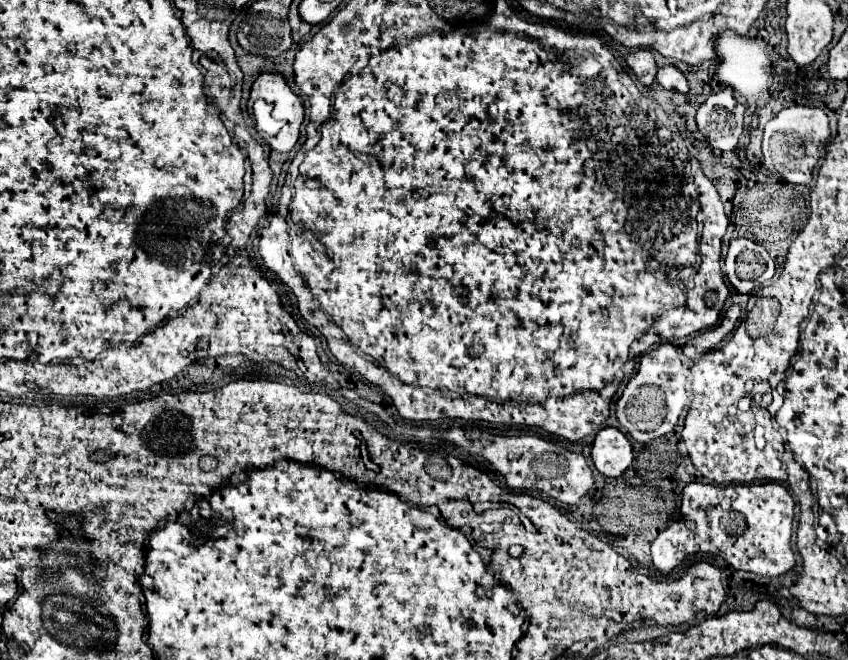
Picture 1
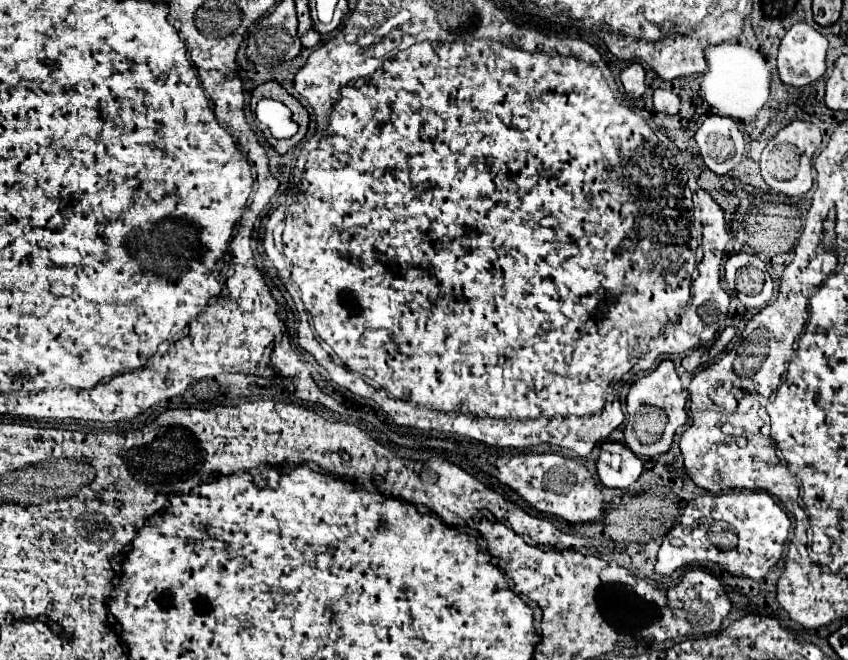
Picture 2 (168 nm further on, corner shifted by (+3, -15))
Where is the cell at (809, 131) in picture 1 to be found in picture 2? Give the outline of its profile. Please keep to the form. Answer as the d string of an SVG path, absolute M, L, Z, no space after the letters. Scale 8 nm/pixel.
M795 120L787 124L783 130L779 130L769 144L765 146L761 154L761 174L769 188L783 192L787 196L799 196L809 192L813 185L811 178L811 164L813 164L813 154L821 146L821 132L815 124L805 122L805 120Z

